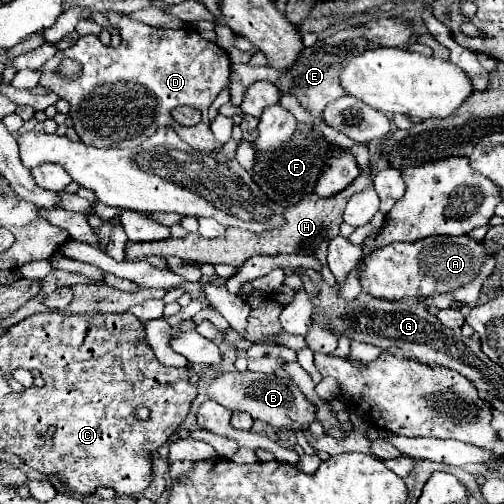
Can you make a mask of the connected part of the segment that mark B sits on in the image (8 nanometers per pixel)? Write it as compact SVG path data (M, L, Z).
M224 372L212 380L206 394L210 400L216 400L218 404L230 410L244 410L256 420L262 420L266 424L272 424L276 428L286 428L286 430L306 430L312 424L314 412L316 412L316 408L306 400L306 396L290 378L286 376L278 378L276 374Z

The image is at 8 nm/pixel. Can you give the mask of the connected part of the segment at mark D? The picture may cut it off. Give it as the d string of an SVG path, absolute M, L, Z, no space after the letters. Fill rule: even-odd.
M106 12L106 18L110 20L112 28L120 28L122 44L118 48L104 46L98 36L82 36L72 48L60 50L52 60L48 60L42 66L42 80L40 86L56 92L60 98L66 98L70 102L70 118L74 122L74 128L84 144L92 144L98 148L136 148L146 138L150 138L158 126L170 124L180 138L190 144L196 150L220 150L222 144L214 138L210 130L208 120L208 108L214 102L214 98L220 94L224 86L228 86L230 76L230 58L228 54L216 46L214 42L204 40L194 28L180 28L180 30L164 30L156 26L148 26L136 20L130 20L124 14L118 12ZM64 58L76 60L82 70L76 80L64 78L58 74L58 66ZM176 106L192 106L202 112L202 120L196 126L184 128L172 118L172 110Z

